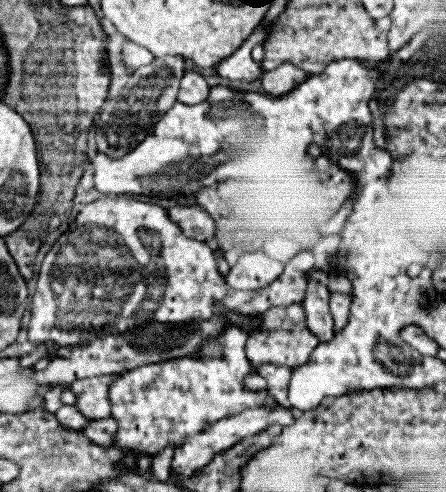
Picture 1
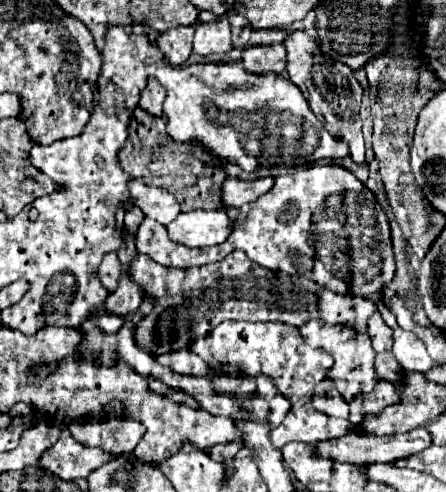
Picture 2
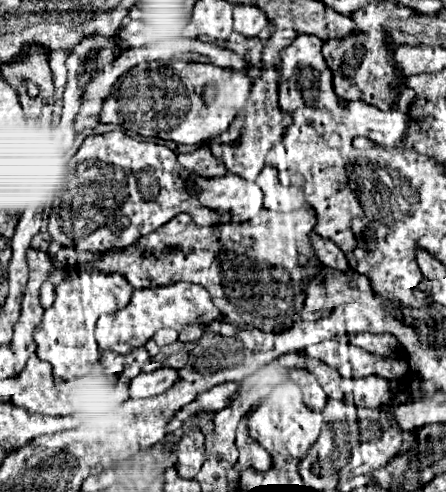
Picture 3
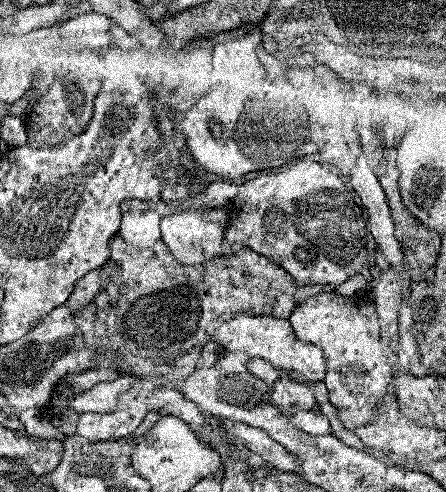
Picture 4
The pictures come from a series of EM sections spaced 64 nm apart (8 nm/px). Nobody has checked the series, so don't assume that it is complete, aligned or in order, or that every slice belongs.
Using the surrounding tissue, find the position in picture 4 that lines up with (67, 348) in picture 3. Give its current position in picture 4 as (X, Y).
(355, 379)

